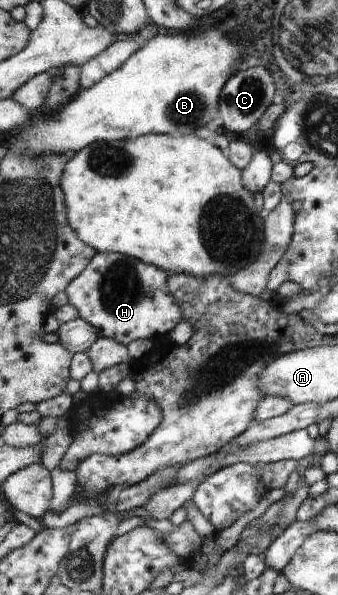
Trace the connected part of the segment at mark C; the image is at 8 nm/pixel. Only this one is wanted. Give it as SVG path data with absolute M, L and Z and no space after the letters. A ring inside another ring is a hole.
M255 66L237 71L223 88L221 106L219 107L219 114L221 114L221 120L218 123L219 129L231 132L249 130L269 108L276 91L275 86L273 76L267 67Z

